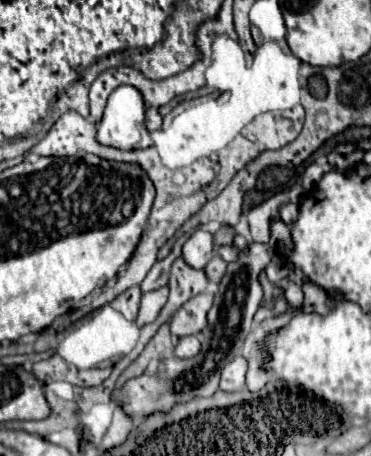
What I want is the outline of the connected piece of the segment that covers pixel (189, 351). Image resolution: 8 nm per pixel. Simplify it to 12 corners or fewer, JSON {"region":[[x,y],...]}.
{"region":[[196,336],[178,340],[174,354],[178,358],[192,358],[200,352]]}

